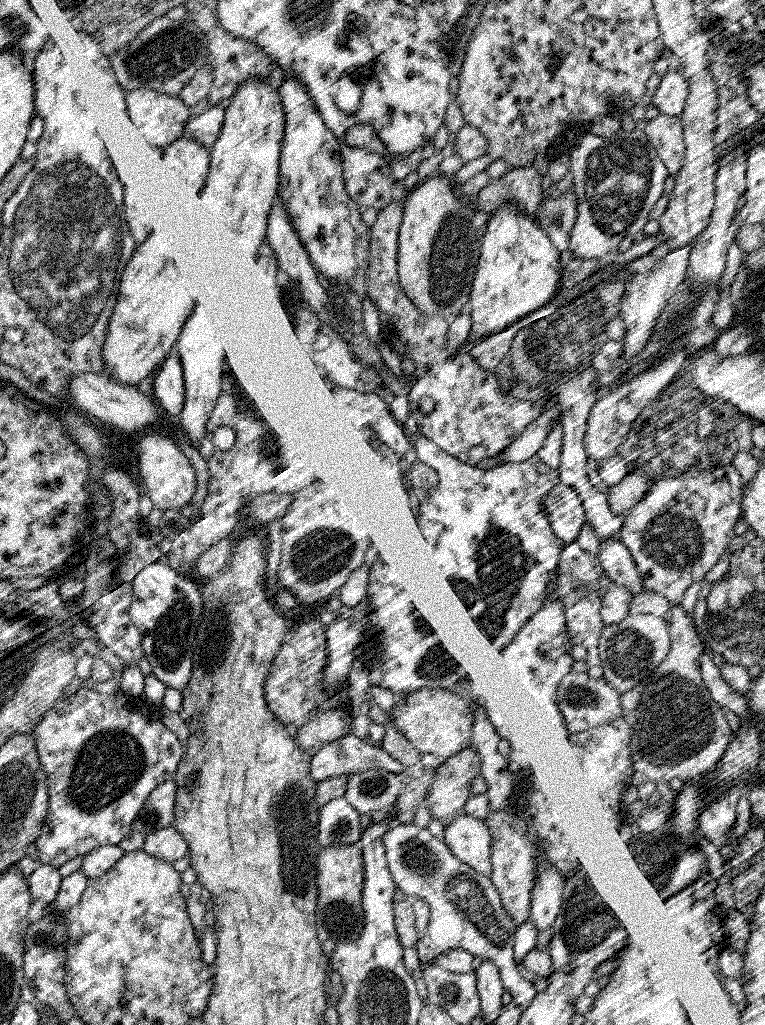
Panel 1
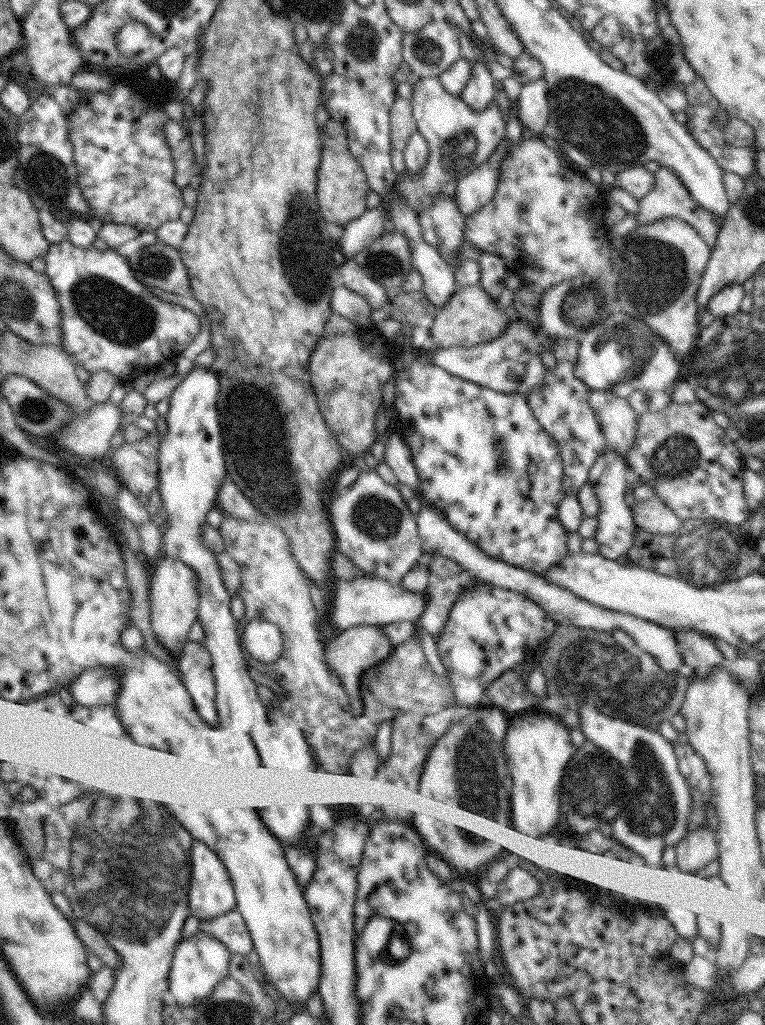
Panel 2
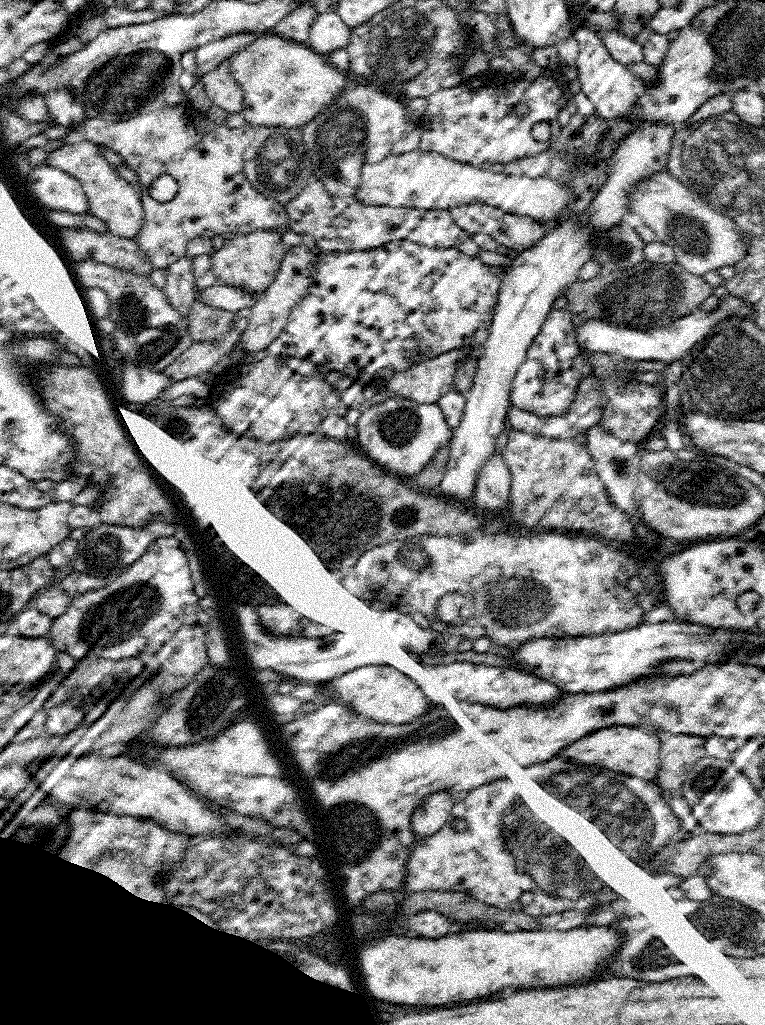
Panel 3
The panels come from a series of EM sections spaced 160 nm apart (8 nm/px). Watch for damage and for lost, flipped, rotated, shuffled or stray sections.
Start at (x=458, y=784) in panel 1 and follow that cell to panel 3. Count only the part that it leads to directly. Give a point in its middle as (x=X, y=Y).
(x=78, y=244)

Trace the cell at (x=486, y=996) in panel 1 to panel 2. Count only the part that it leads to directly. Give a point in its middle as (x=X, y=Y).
(x=479, y=91)

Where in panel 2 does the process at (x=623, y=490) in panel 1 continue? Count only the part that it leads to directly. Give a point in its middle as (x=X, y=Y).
(x=649, y=513)

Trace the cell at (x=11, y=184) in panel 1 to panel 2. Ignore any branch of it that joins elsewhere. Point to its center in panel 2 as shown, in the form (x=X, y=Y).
(x=93, y=941)

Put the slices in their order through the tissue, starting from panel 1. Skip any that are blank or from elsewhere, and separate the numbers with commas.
1, 2, 3

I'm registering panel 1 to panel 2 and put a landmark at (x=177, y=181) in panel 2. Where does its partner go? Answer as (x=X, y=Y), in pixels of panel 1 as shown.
(x=187, y=897)

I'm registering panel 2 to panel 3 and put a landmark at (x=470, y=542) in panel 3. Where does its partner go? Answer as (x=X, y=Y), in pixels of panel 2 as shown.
(x=332, y=632)

